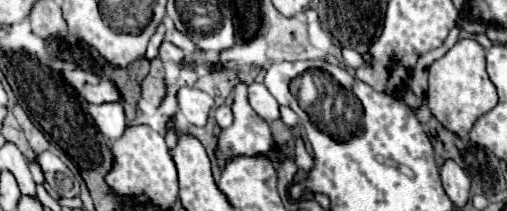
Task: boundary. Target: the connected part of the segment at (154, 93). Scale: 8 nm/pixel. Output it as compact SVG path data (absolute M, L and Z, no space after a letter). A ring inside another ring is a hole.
M152 58L150 64L152 64L152 68L150 68L148 76L142 80L140 88L142 88L142 98L148 100L150 104L158 106L164 98L164 68L158 58Z

